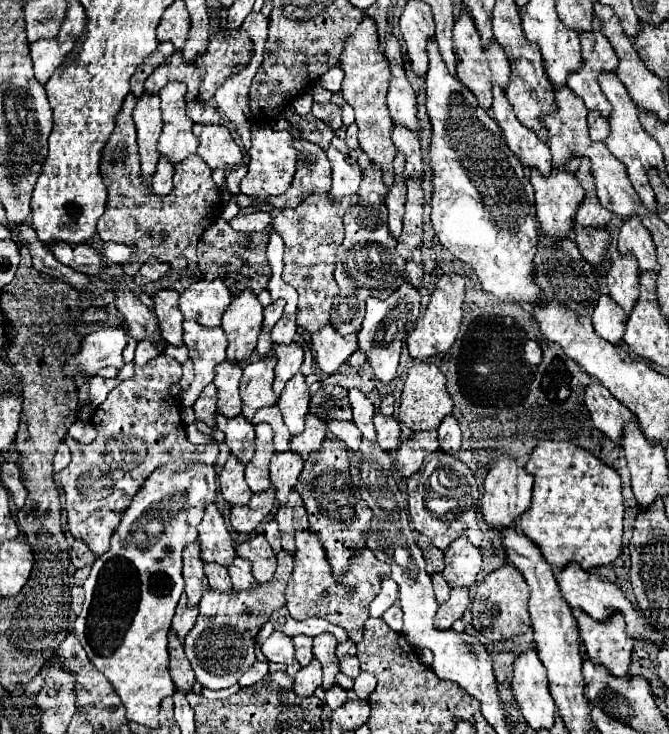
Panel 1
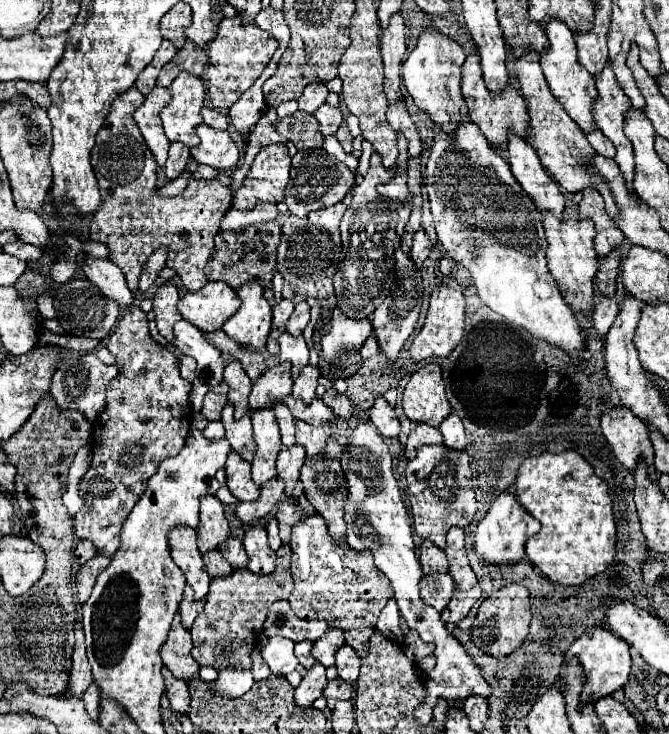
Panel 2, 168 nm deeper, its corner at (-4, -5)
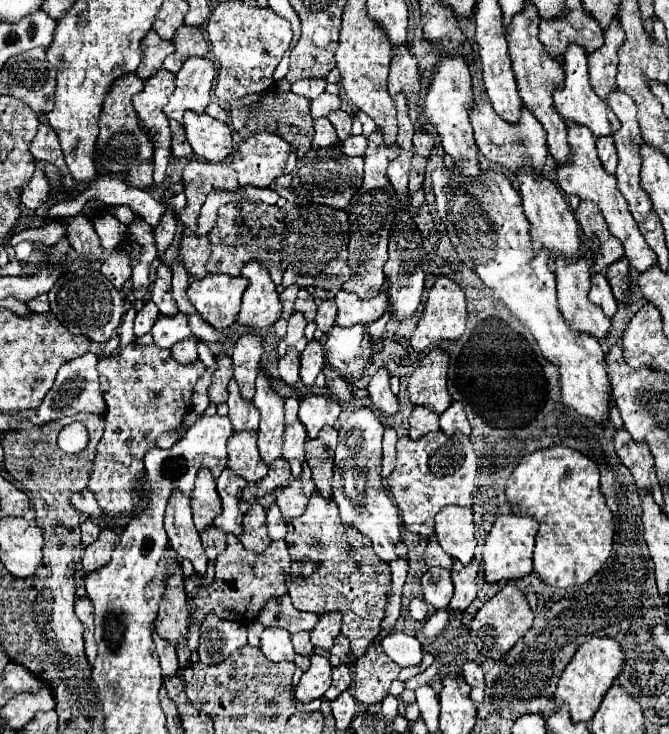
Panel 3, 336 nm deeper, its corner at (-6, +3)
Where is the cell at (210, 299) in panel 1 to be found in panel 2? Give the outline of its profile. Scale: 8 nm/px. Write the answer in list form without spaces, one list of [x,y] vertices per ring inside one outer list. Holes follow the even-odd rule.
[[[209,281],[205,287],[193,293],[185,293],[179,303],[179,313],[185,321],[193,323],[203,331],[217,331],[223,323],[237,313],[241,299],[223,281]]]

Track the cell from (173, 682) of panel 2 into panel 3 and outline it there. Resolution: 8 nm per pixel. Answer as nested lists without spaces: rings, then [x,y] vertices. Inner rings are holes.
[[[155,635],[155,645],[157,645],[157,653],[159,653],[159,659],[161,659],[161,669],[165,673],[165,677],[173,677],[179,673],[179,661],[177,661],[177,653],[175,653],[175,647],[169,645],[167,641],[159,639]]]

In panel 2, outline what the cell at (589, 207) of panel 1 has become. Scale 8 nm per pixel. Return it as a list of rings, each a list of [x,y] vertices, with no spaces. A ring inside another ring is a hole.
[[[611,225],[607,229],[601,229],[597,231],[597,237],[595,237],[595,249],[599,255],[607,255],[609,251],[613,251],[615,247],[619,247],[623,243],[625,235],[621,233],[619,227]]]

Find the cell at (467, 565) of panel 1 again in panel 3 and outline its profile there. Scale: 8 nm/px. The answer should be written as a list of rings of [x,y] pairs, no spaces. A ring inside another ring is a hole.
[[[447,505],[435,515],[435,533],[445,553],[469,565],[475,551],[473,511],[467,507]]]

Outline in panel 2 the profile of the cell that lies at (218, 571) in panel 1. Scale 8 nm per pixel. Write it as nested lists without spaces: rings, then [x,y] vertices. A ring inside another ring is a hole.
[[[207,551],[203,555],[203,563],[205,563],[205,569],[207,569],[207,573],[211,577],[231,573],[231,565],[227,563],[227,559],[223,559],[223,553],[221,551]]]

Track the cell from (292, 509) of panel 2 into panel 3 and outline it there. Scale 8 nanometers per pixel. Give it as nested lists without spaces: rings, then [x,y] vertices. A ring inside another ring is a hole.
[[[307,465],[303,467],[303,473],[299,479],[293,479],[285,487],[277,489],[277,505],[283,513],[285,523],[305,513],[313,491],[315,491],[315,483],[311,479],[311,469]]]

